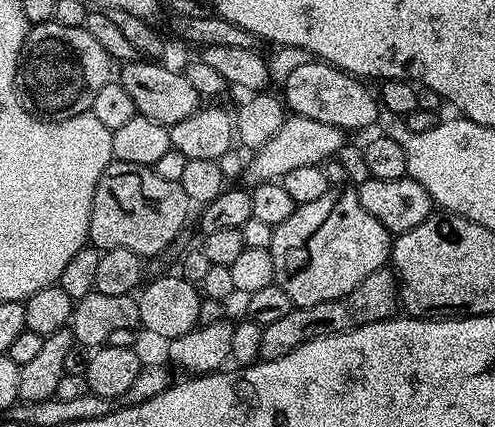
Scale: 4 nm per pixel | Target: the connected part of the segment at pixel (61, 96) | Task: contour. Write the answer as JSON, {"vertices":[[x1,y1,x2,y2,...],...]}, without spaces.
{"vertices":[[52,20,28,29,23,51,19,54,17,78,26,105,36,115,47,120,62,120,90,111,98,90,112,81,111,66,113,60,86,28,69,28]]}

